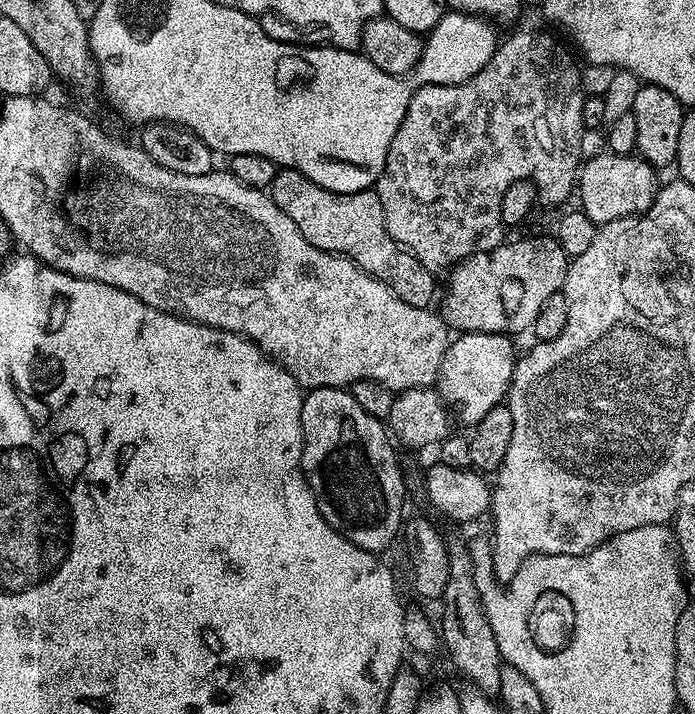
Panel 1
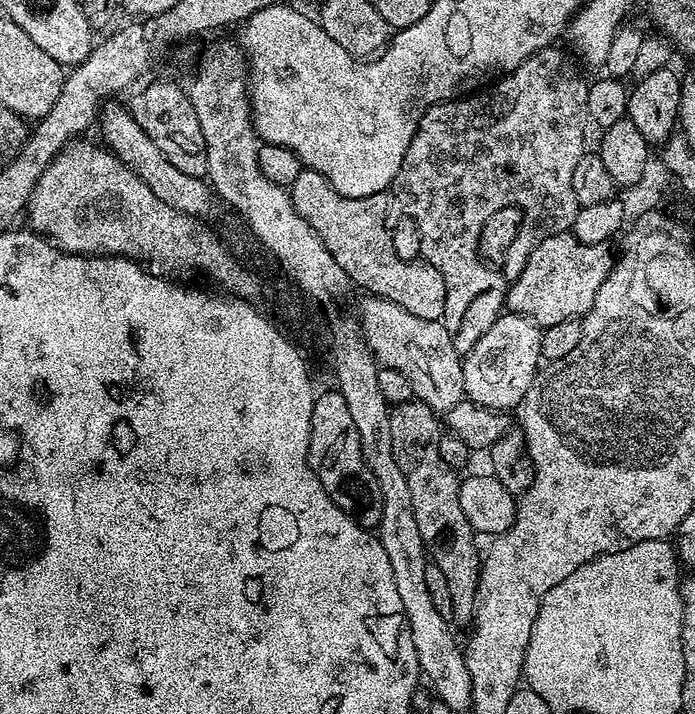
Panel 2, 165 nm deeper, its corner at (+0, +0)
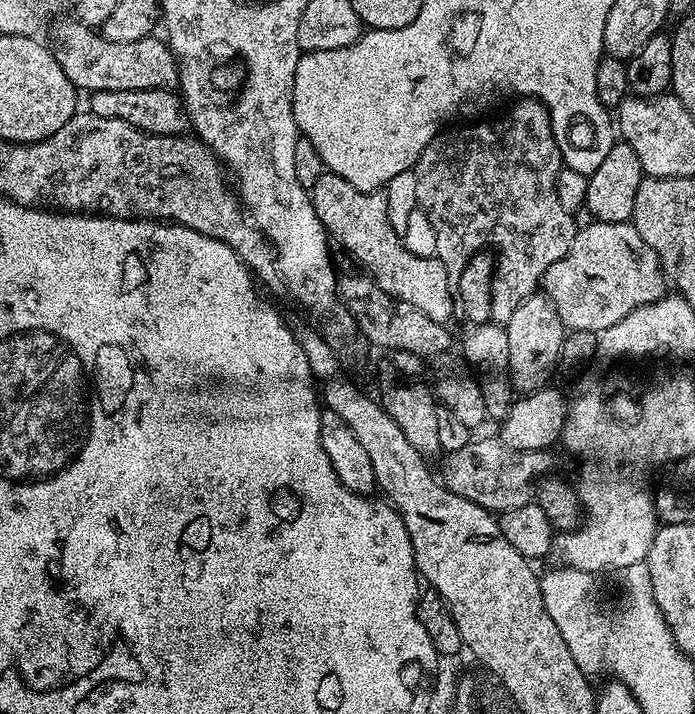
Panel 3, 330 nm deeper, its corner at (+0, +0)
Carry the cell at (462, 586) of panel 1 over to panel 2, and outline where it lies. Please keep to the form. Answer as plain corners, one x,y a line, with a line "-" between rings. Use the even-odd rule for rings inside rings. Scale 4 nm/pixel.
415,398
407,400
392,408
390,435
394,441
394,462
398,462
398,470
402,470
402,475
406,477
406,486
410,486
410,502
414,505
418,534
422,534
429,557
438,570
446,574
446,586
450,586
451,619
457,625
471,625
476,614
476,591
480,585
482,556
479,551
476,553
477,533
466,522
462,502
458,502
461,477
457,469
442,462
441,417
430,406
426,406
426,402

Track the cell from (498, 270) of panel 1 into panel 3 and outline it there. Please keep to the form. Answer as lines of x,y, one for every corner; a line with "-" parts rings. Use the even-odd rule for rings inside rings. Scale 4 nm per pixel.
598,220
579,229
571,250
546,270
542,292
550,302
554,302
554,310
558,310
558,318
562,318
565,329
573,332
590,330
599,334
614,326
614,322
626,318
626,314
661,300
666,294
664,284
666,285
666,277
656,252
650,250
646,242
642,242
642,234
638,234
638,230
631,222
619,224

